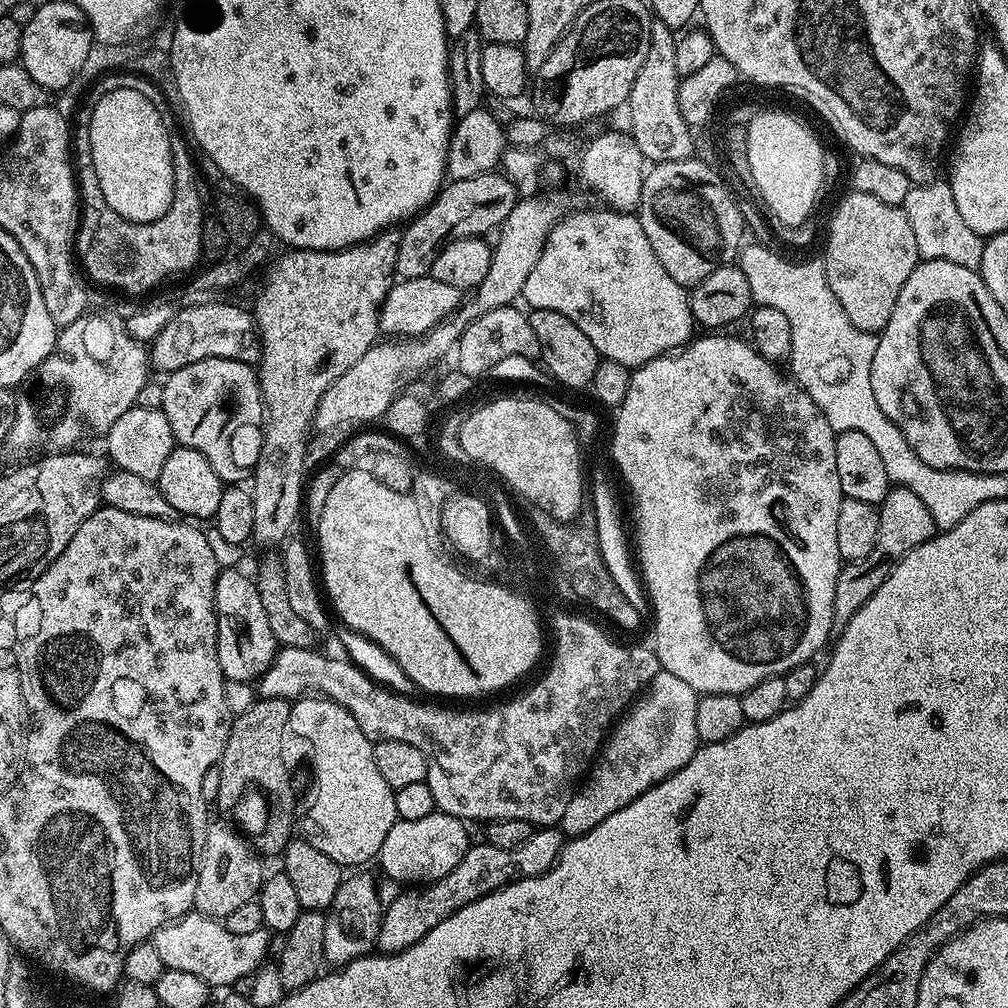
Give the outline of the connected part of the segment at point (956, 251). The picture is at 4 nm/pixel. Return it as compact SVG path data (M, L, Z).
M937 178L930 184L918 184L906 194L903 202L906 218L910 218L910 230L914 230L914 242L921 260L954 262L957 266L979 269L985 237L974 234L954 202L951 183Z

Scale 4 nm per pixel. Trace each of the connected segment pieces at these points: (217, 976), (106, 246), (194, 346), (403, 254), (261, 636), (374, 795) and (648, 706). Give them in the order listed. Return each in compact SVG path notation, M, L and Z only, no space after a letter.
M193 910L187 916L157 928L150 942L154 950L158 950L165 969L194 974L213 989L224 990L243 975L255 973L267 961L264 959L268 956L268 939L270 933L265 927L254 930L254 934L230 934L219 919L203 916Z
M178 131L168 134L174 166L174 198L170 210L155 224L135 224L113 212L104 212L98 230L94 230L94 238L90 238L90 246L82 252L82 268L86 276L88 271L89 281L92 279L96 284L105 284L120 292L148 292L197 267L195 264L204 248L204 200L196 181L196 164L188 153L189 141L186 136L184 141L183 134Z
M192 304L175 313L172 321L165 326L162 334L158 334L150 344L150 364L161 374L174 370L182 370L182 366L190 366L190 362L202 362L206 358L230 358L240 360L244 364L259 365L262 359L260 334L256 330L256 317L251 311L238 308L234 304Z
M500 170L478 174L478 178L462 178L445 183L436 193L436 197L432 199L431 204L423 212L407 221L406 227L400 232L396 276L400 280L413 280L419 276L429 275L434 266L434 258L438 258L438 254L442 254L442 250L446 250L446 246L450 246L450 242L458 242L462 238L470 238L471 236L487 237L489 235L487 232L491 228L492 231L499 229L500 225L504 223L510 210L514 210L517 199L518 189L515 182Z
M225 567L216 577L214 602L218 622L218 662L224 671L224 679L238 682L259 681L261 674L272 665L278 645L274 630L270 630L266 610L262 607L262 598L258 598L255 579L249 573L247 576L236 568Z
M301 696L292 704L288 719L288 732L297 732L302 739L308 740L312 747L312 785L308 788L308 797L304 800L304 813L298 816L298 832L314 850L322 850L326 858L334 863L364 864L367 860L375 861L380 854L382 842L386 842L386 834L396 825L397 814L394 806L395 791L388 785L386 778L378 774L378 766L374 766L373 741L354 722L350 710L338 706L338 702L327 700L325 696Z
M663 670L648 683L639 699L619 717L586 779L570 798L570 806L566 806L559 823L565 837L594 830L602 818L610 818L614 810L630 806L634 798L646 794L646 790L682 770L694 758L700 744L694 723L697 699L698 693L686 686L682 678L674 678L674 674Z

